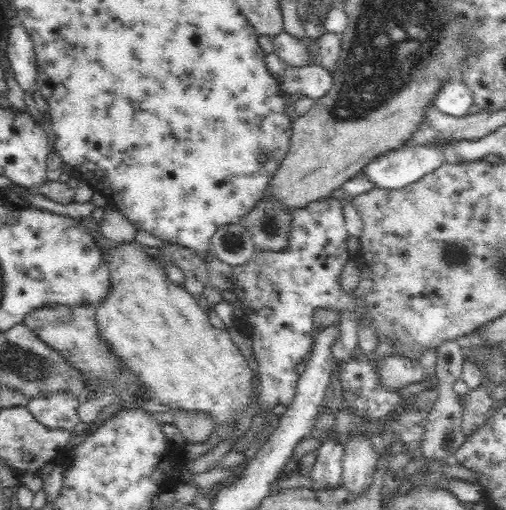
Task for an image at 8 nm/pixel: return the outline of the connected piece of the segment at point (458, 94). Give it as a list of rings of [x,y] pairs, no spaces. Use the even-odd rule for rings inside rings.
[[[461,71],[451,74],[435,99],[434,107],[443,114],[465,118],[474,103],[474,96]]]

